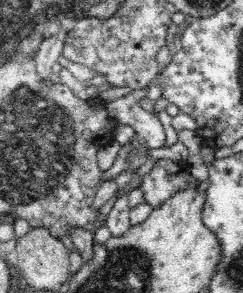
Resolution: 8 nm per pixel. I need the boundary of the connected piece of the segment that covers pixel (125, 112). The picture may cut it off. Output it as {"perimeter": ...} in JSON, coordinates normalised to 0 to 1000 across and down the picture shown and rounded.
{"perimeter":[[[605,300],[551,304],[527,321],[432,352],[440,403],[473,410],[473,427],[531,427],[556,461],[588,468],[605,502],[671,502],[679,447],[654,420],[650,392],[580,365],[576,341],[605,321]]]}

